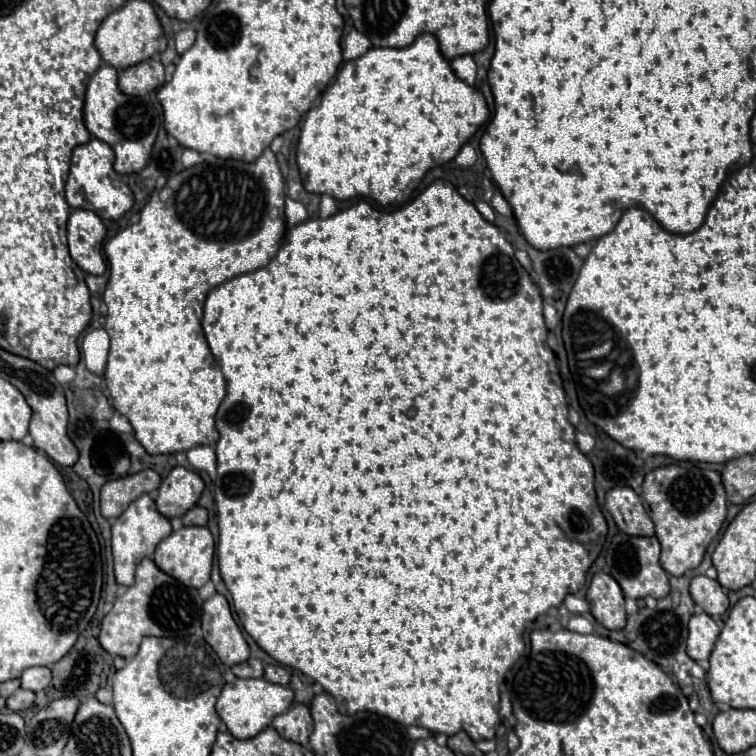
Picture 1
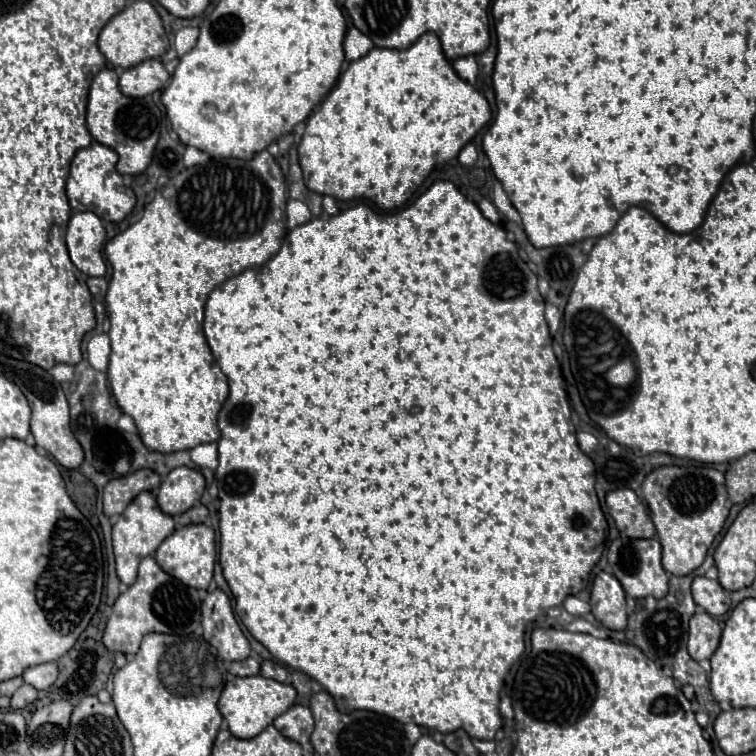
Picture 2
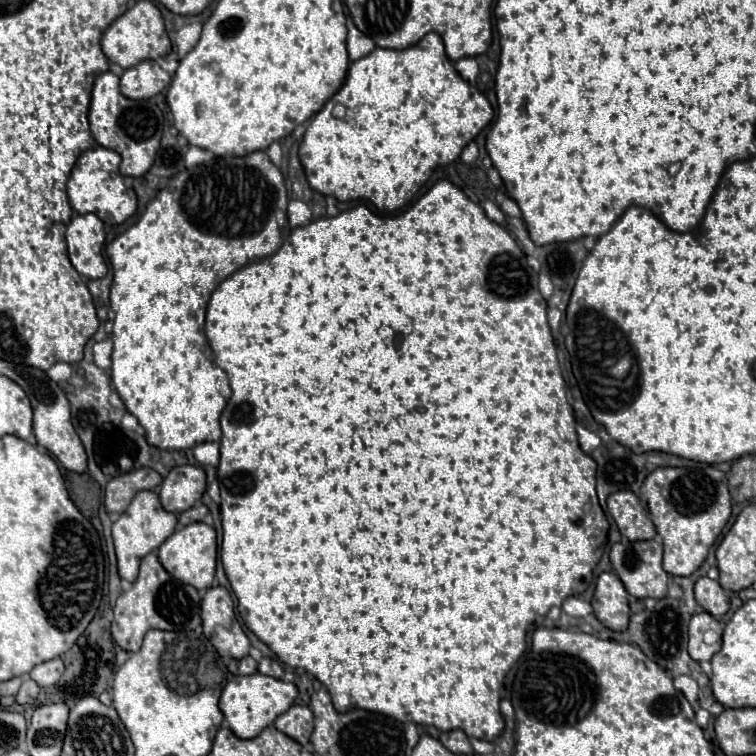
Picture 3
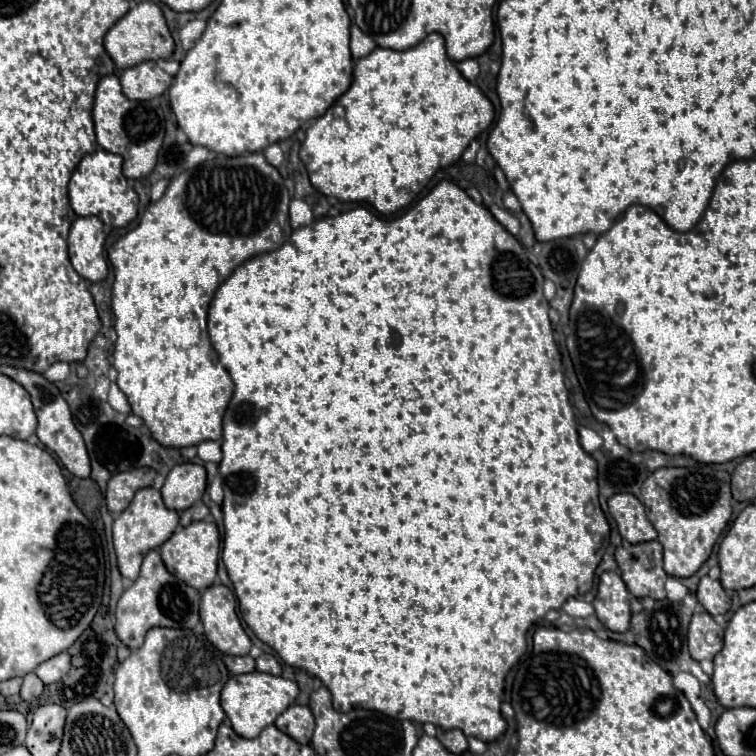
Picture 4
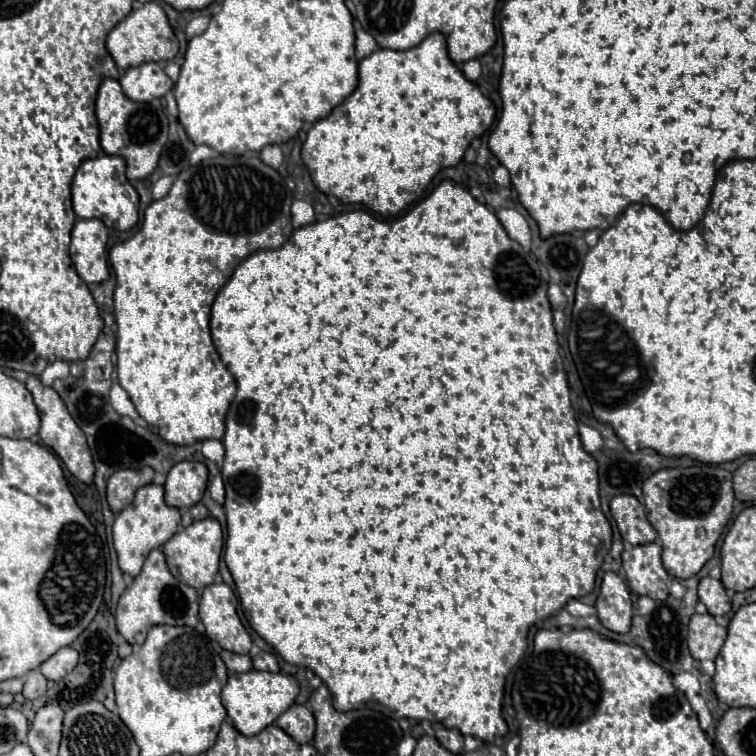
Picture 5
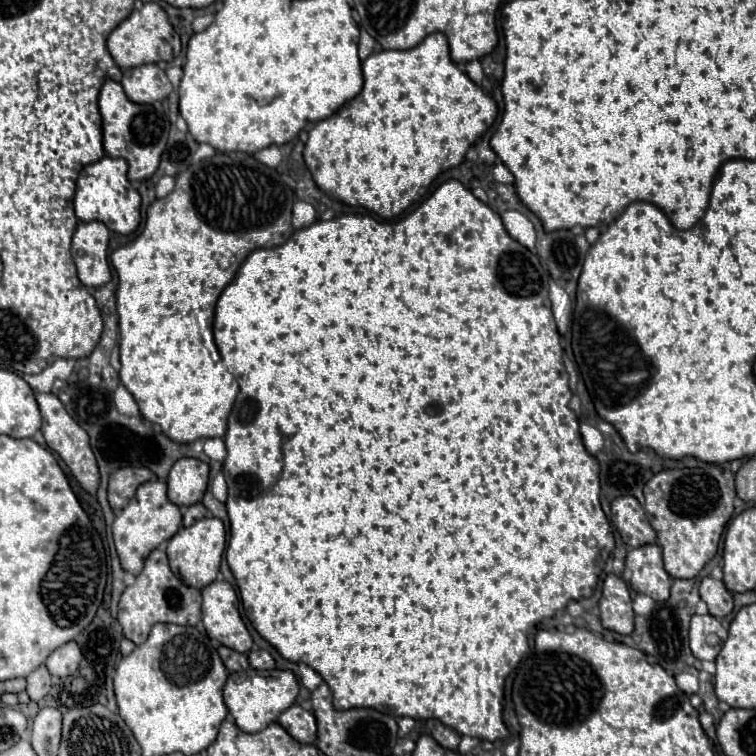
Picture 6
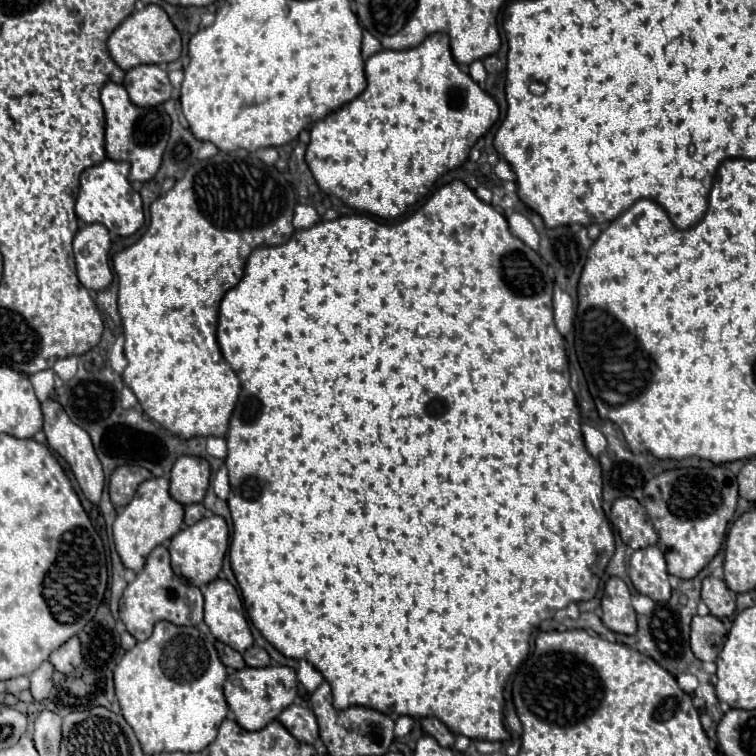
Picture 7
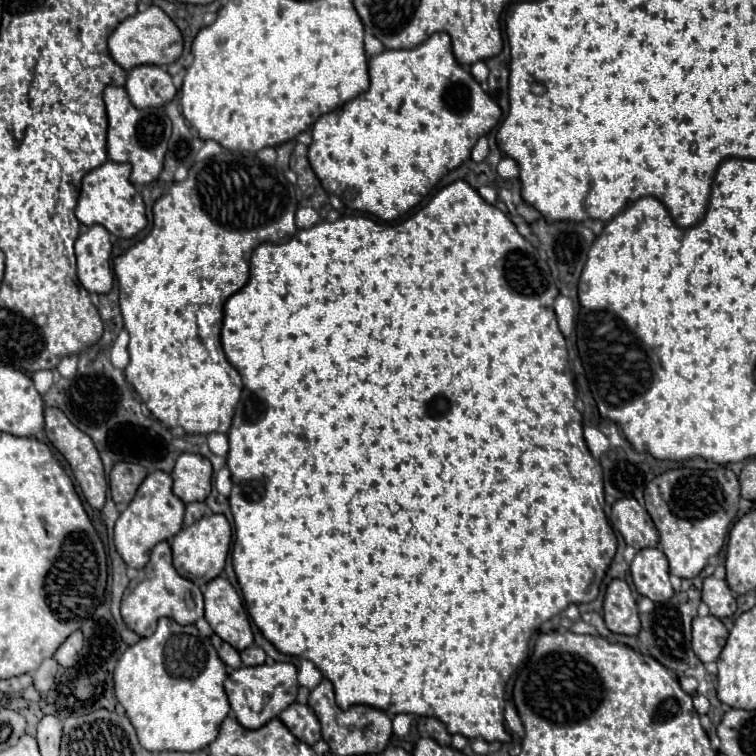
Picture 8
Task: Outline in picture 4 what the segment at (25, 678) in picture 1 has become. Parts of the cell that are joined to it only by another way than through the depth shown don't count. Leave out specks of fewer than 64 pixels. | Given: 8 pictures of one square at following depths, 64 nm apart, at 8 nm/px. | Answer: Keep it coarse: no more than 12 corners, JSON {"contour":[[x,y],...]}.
{"contour":[[62,652],[34,670],[44,684],[62,680],[70,656]]}

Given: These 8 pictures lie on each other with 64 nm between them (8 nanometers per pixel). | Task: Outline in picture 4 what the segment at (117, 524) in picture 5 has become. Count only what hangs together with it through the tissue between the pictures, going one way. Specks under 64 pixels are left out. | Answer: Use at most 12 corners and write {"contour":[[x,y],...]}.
{"contour":[[156,488],[136,492],[114,520],[118,568],[136,580],[142,560],[176,530]]}

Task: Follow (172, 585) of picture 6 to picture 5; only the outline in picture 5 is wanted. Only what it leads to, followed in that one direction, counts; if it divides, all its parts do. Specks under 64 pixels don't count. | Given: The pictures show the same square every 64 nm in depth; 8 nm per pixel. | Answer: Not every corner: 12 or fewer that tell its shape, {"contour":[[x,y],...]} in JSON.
{"contour":[[152,550],[116,626],[140,646],[156,624],[196,626],[200,594]]}

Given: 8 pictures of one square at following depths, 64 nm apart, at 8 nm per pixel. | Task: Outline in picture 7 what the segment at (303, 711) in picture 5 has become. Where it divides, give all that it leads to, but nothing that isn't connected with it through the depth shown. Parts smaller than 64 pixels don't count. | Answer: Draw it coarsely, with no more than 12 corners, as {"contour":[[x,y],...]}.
{"contour":[[288,706],[278,720],[304,744],[318,740],[312,710]]}

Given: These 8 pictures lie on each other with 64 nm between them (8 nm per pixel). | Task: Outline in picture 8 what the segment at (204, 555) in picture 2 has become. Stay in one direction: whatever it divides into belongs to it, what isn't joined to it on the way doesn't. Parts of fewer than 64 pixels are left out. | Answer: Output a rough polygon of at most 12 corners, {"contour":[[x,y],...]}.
{"contour":[[200,518],[172,540],[174,568],[202,586],[226,562],[232,528]]}

